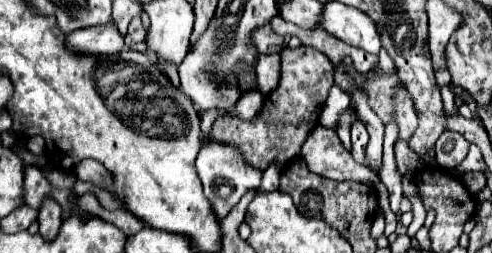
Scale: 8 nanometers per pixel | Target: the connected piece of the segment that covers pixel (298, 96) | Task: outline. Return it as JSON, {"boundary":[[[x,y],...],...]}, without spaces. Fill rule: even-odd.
{"boundary":[[[299,46],[299,48],[285,48],[281,52],[281,80],[277,84],[277,88],[265,98],[265,104],[261,108],[261,112],[257,114],[255,120],[239,120],[239,118],[217,118],[213,122],[213,130],[211,136],[223,142],[233,142],[239,150],[241,156],[257,170],[267,170],[267,166],[277,164],[279,168],[283,168],[283,164],[291,164],[301,156],[301,146],[307,140],[309,132],[317,126],[319,120],[319,112],[327,100],[327,94],[333,86],[333,64],[331,60],[323,54],[317,52],[311,46]]]}

